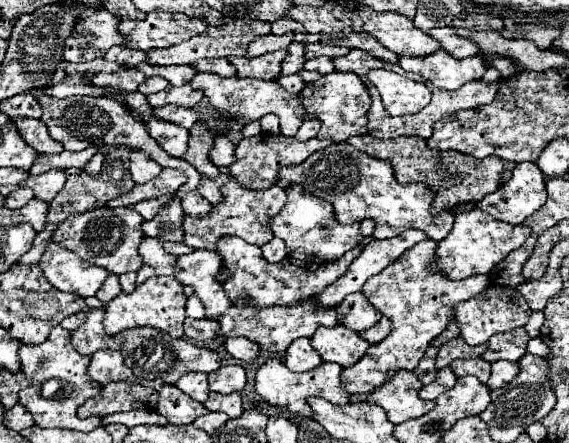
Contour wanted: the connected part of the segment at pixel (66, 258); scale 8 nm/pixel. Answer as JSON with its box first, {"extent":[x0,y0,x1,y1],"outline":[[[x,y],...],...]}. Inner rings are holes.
{"extent":[39,243,109,297],"outline":[[[49,243],[39,263],[53,287],[57,287],[59,291],[77,293],[79,297],[95,295],[103,281],[109,277],[109,271],[83,263],[81,257],[73,255],[59,243]]]}

